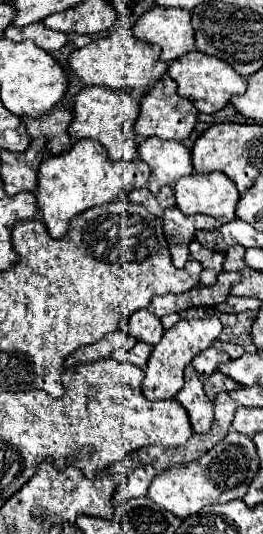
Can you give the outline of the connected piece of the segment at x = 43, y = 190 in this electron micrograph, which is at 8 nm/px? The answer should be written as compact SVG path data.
M95 139L77 141L67 153L59 157L47 157L37 173L37 207L39 219L47 227L47 233L53 239L61 239L67 233L69 219L77 213L91 209L95 205L111 203L119 191L131 191L139 187L147 187L149 167L141 159L137 161L113 161L107 157L107 151Z

